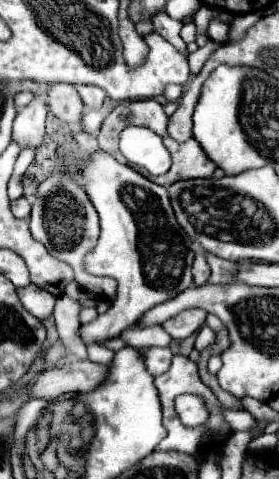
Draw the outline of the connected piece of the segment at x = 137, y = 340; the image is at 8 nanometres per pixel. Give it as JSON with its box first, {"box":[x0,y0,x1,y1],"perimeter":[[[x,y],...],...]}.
{"box":[120,326,172,348],"perimeter":[[[132,326],[132,328],[124,330],[120,338],[122,338],[126,344],[136,346],[136,348],[138,348],[138,346],[162,346],[162,348],[166,348],[166,346],[170,346],[170,342],[172,342],[172,338],[170,338],[166,332],[162,332],[160,326],[156,326],[156,328]]]}

